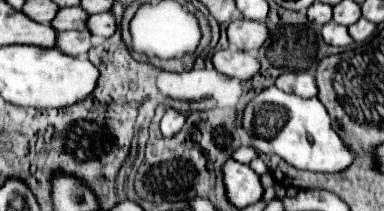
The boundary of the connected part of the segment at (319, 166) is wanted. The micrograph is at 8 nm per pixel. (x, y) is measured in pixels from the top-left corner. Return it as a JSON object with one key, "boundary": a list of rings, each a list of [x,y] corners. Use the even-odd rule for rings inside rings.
{"boundary":[[[275,86],[257,92],[243,110],[241,124],[251,136],[249,146],[261,154],[277,154],[287,164],[309,170],[337,174],[355,162],[355,152],[331,128],[331,118],[317,98],[299,98]]]}

